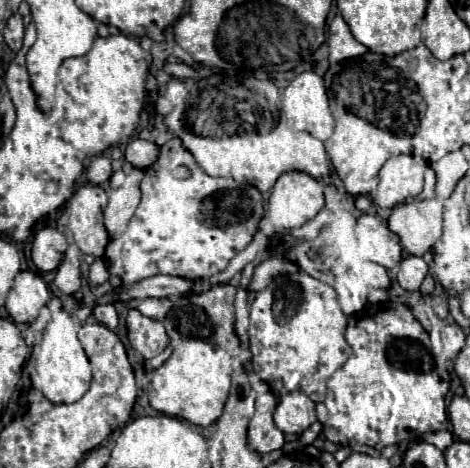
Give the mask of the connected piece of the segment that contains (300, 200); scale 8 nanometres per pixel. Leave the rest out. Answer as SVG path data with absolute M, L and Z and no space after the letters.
M286 171L270 191L268 219L284 229L302 227L324 207L322 183L302 171Z

